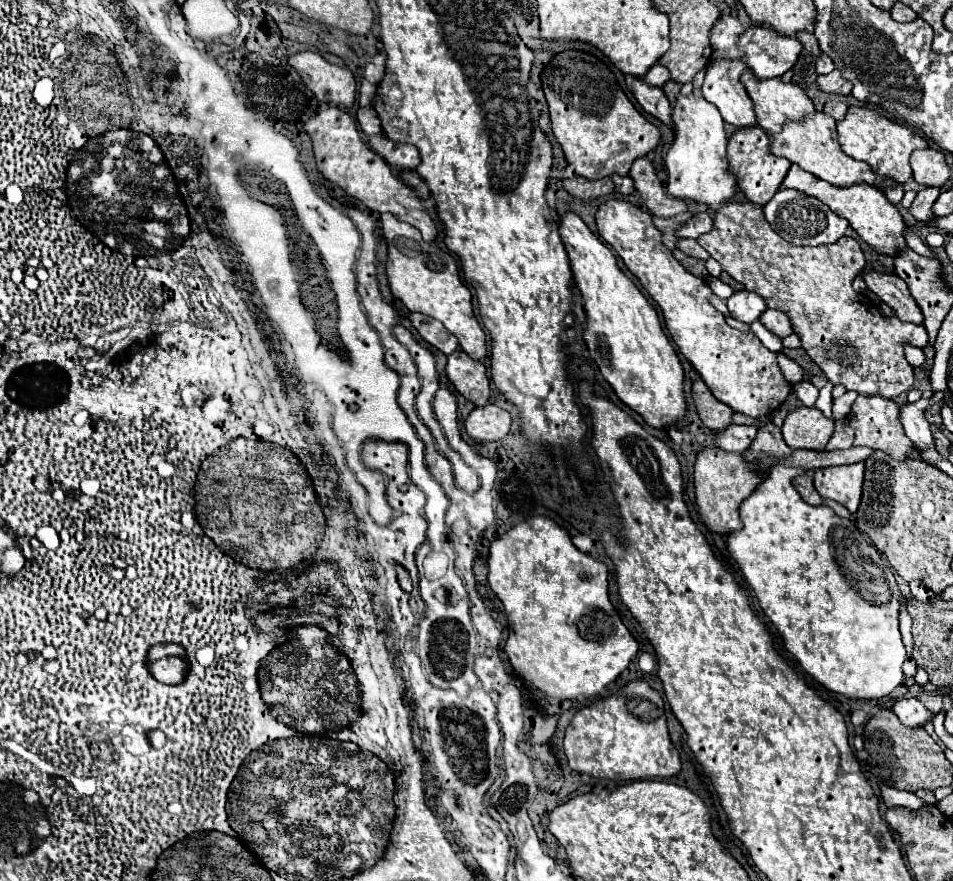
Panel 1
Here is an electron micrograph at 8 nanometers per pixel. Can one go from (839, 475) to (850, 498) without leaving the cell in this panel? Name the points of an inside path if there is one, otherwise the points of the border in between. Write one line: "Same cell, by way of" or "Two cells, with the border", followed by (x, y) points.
Same cell, by way of (850, 497)

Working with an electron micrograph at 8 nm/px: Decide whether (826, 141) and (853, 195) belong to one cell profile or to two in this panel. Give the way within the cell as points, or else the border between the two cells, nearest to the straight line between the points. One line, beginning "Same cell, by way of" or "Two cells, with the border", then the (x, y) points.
Two cells, with the border (812, 175), (838, 188), (847, 188), (854, 184), (866, 183), (880, 190)

